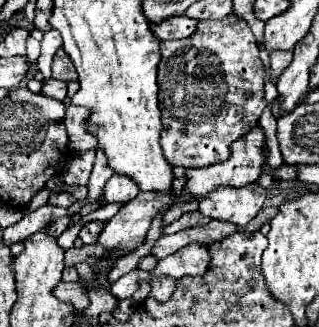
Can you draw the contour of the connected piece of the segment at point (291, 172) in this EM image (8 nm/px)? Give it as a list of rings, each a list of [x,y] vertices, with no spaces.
[[[267,164],[262,167],[262,172],[265,174],[273,174],[281,181],[288,181],[297,178],[297,169],[294,165],[284,164],[278,169],[272,169]]]

